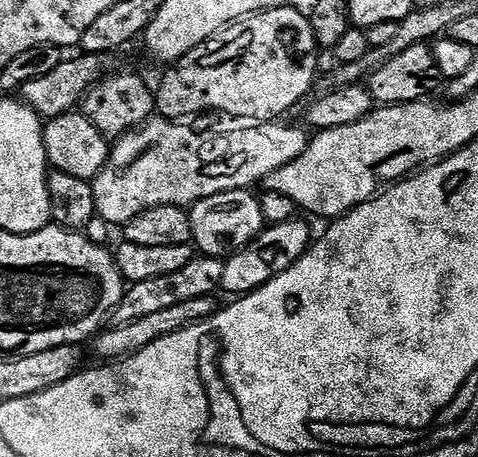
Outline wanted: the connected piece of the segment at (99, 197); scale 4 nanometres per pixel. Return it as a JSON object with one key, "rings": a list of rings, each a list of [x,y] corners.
{"rings":[[[150,118],[138,128],[121,137],[112,145],[109,160],[94,180],[93,193],[97,216],[109,224],[123,226],[131,222],[143,210],[151,210],[155,206],[179,206],[188,209],[203,198],[211,198],[211,194],[219,194],[227,190],[243,188],[252,189],[252,184],[260,185],[275,170],[287,166],[287,162],[295,162],[303,150],[307,150],[311,136],[304,127],[292,128],[285,122],[257,122],[252,126],[237,126],[234,132],[196,132],[188,128],[188,123],[164,118]]]}

